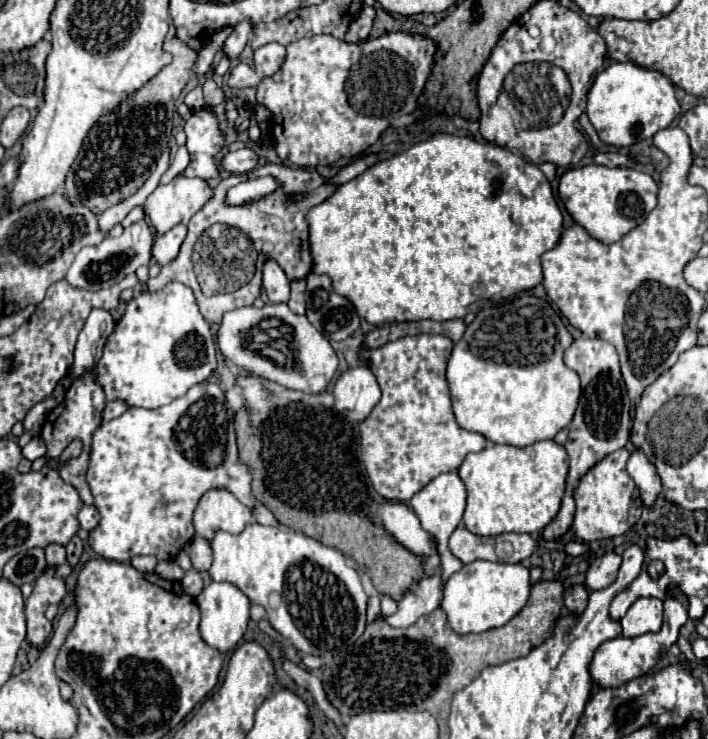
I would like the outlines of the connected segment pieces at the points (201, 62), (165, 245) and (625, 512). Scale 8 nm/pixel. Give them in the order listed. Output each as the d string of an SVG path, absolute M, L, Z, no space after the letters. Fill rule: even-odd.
M225 27L218 31L211 37L211 41L208 41L203 45L202 49L198 53L198 58L196 61L196 73L199 76L203 76L208 72L211 64L213 63L214 56L216 55L218 49L224 44L227 37L232 31L232 27Z
M177 225L175 229L167 231L163 237L157 237L153 245L153 261L157 261L159 265L169 265L179 255L185 235L187 235L187 227Z
M623 447L623 449L607 455L599 463L595 463L579 479L579 483L573 491L575 517L573 517L571 529L575 531L575 535L581 541L591 543L591 541L623 535L625 531L629 531L639 521L643 501L641 501L641 495L639 495L639 489L637 489L635 481L629 477L629 473L625 469L629 455L631 453Z

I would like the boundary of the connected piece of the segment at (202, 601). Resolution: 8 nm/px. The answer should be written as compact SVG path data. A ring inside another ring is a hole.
M211 581L201 595L197 597L197 605L201 609L201 637L207 645L211 645L213 649L217 649L219 653L227 653L231 649L235 649L239 645L239 641L243 639L243 633L247 631L247 623L249 623L249 599L247 595L237 589L231 583L217 583Z

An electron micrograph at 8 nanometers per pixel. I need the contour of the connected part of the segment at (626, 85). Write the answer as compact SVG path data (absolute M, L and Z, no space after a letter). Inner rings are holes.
M611 63L589 91L587 109L599 139L611 147L629 147L651 139L659 129L665 129L679 115L679 103L675 99L675 87L659 71L643 69L633 63Z

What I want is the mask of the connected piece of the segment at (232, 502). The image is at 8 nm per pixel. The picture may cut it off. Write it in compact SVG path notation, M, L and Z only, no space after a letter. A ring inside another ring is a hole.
M227 491L205 493L193 515L195 533L205 539L213 539L217 531L227 531L237 535L251 521L253 521L253 515L249 507L239 503Z

